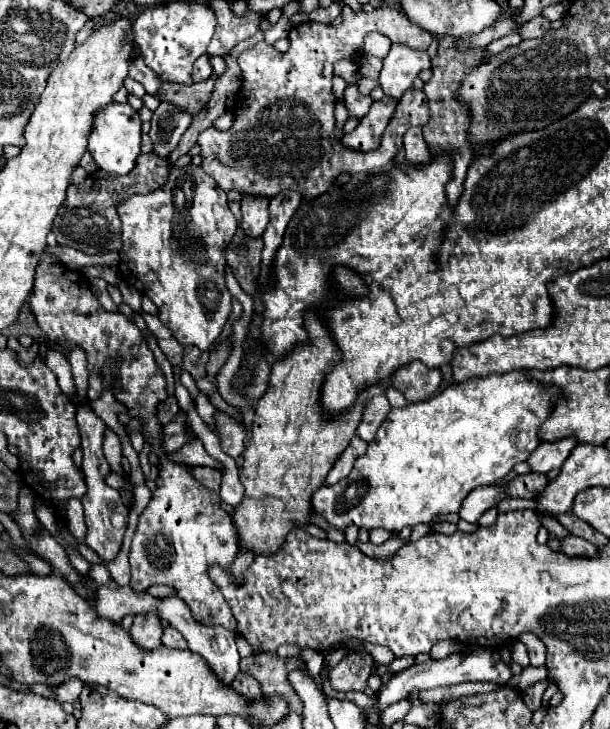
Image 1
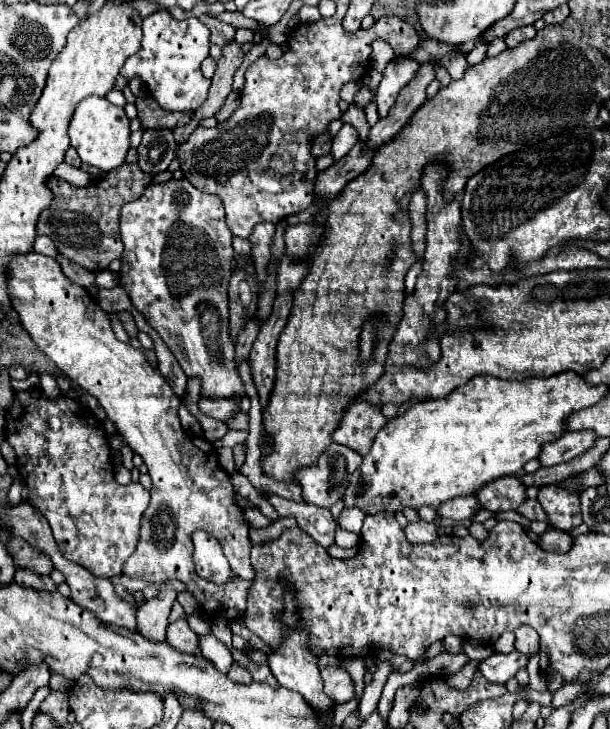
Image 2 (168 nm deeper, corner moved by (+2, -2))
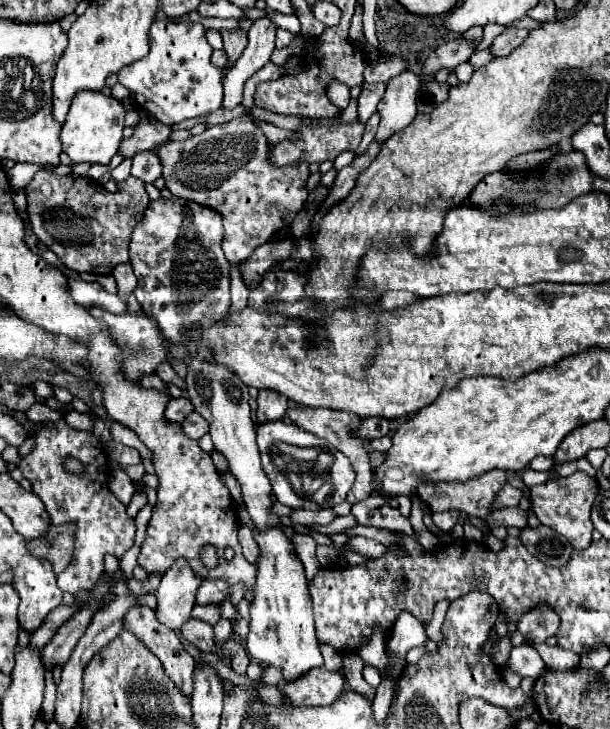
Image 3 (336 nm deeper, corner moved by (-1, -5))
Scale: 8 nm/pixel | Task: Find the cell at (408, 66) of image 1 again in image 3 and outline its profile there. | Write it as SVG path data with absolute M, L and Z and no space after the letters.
M404 71L388 81L386 93L378 103L378 113L382 121L374 141L382 143L390 139L394 133L402 131L414 119L418 87L420 79L412 71Z

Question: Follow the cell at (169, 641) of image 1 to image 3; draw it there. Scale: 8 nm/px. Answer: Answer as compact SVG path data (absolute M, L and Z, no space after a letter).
M190 619L188 623L182 625L182 635L186 641L190 641L192 645L196 645L200 651L214 651L216 643L214 643L214 631L212 625L200 621L200 619Z

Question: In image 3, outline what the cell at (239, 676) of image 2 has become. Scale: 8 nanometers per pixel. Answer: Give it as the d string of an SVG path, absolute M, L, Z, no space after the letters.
M232 639L224 641L222 653L232 653L232 657L230 657L230 667L232 667L236 673L240 673L240 675L246 673L246 667L248 667L250 659L246 657L248 653L246 653L246 649L244 649L240 643L236 643L236 641L232 641Z

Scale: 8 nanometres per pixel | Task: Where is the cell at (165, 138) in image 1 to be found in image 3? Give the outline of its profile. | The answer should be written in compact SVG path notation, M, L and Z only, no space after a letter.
M142 151L132 159L132 177L142 179L144 183L154 183L162 175L162 165L156 151Z

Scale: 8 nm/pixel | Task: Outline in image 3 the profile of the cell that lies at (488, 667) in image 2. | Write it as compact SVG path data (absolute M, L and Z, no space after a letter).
M524 641L518 647L512 647L512 653L510 653L510 659L508 659L506 667L520 673L522 677L532 677L532 679L540 677L546 669L542 657L534 649L534 645L528 643L528 641Z

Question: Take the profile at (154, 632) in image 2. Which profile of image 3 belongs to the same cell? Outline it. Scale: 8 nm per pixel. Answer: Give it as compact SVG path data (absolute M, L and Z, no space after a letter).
M176 559L174 567L164 573L162 583L156 591L158 619L168 629L180 629L196 605L196 591L202 585L202 577L196 575L186 559Z

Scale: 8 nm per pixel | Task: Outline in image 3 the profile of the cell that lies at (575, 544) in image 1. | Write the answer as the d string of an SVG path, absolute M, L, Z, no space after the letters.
M538 525L536 529L524 527L518 539L536 559L550 567L566 565L572 555L572 545L568 543L568 539L544 525Z

